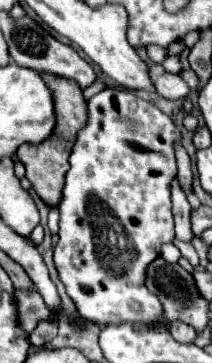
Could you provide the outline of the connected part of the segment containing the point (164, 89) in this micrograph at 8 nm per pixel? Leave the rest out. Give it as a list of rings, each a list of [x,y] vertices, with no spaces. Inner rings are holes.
[[[146,62],[148,64],[148,74],[152,76],[152,84],[156,88],[156,92],[162,96],[162,98],[168,98],[168,100],[182,100],[188,96],[188,86],[186,82],[178,76],[178,74],[170,74],[164,70],[164,66],[160,64],[154,64],[154,62]]]

